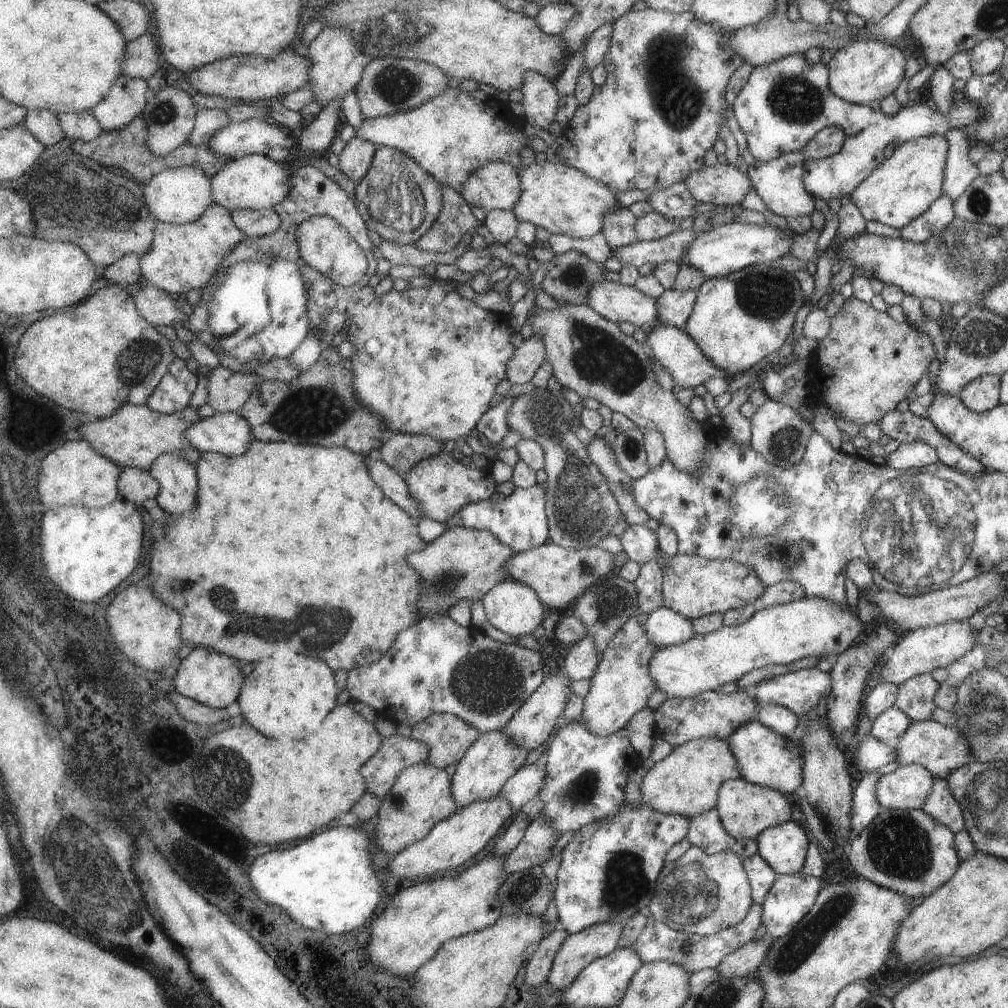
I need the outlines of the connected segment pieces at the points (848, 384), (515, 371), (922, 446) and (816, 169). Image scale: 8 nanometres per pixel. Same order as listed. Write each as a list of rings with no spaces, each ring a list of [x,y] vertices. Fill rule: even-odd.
[[[849,296],[839,308],[838,312],[830,318],[830,329],[818,341],[816,385],[818,393],[816,399],[825,402],[832,410],[832,418],[843,417],[859,427],[868,422],[878,423],[889,411],[895,409],[897,402],[901,402],[917,380],[927,372],[927,366],[933,360],[933,342],[921,329],[911,328],[905,321],[896,322],[887,314],[873,310],[868,301],[857,300]]]
[[[531,335],[527,340],[518,342],[517,352],[508,362],[508,380],[511,384],[529,382],[535,370],[544,360],[544,342],[541,335]]]
[[[921,441],[899,443],[899,446],[885,458],[887,466],[903,472],[924,470],[938,459],[937,450]]]
[[[803,54],[787,55],[769,64],[753,67],[744,86],[736,94],[731,110],[745,134],[746,149],[754,159],[761,162],[775,159],[777,155],[789,151],[800,151],[800,148],[824,126],[839,126],[844,132],[844,141],[839,151],[823,159],[807,160],[801,174],[803,190],[812,198],[820,198],[826,203],[831,198],[840,200],[842,196],[850,195],[855,187],[867,179],[871,172],[884,162],[884,148],[889,146],[892,140],[906,141],[913,137],[932,134],[944,136],[944,132],[952,128],[967,129],[984,114],[977,103],[966,102],[962,106],[953,106],[947,113],[941,114],[937,110],[931,110],[925,103],[915,103],[911,107],[900,107],[895,114],[887,116],[880,110],[872,110],[868,105],[848,103],[835,96],[828,87],[828,65],[820,61],[812,64],[803,58]]]

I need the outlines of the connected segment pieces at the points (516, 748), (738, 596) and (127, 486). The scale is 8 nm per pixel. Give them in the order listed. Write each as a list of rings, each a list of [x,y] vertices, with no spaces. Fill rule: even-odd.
[[[504,730],[483,733],[465,753],[464,759],[457,763],[452,783],[459,810],[468,804],[499,795],[509,778],[524,766],[529,751],[520,747]]]
[[[675,554],[666,558],[666,568],[662,572],[662,606],[674,610],[677,614],[696,619],[711,613],[721,613],[753,604],[764,594],[764,584],[756,572],[731,559],[711,559],[695,555]]]
[[[124,467],[119,488],[121,498],[143,507],[147,500],[155,500],[160,491],[160,484],[149,471],[137,467]]]

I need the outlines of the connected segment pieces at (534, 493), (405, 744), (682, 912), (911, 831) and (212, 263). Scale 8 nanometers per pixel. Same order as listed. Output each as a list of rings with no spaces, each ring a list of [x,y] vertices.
[[[537,482],[527,489],[517,487],[515,492],[503,502],[495,502],[492,498],[483,502],[469,503],[446,523],[453,527],[467,527],[490,530],[508,544],[515,552],[522,553],[530,548],[542,545],[548,537],[548,519],[545,512],[546,492]]]
[[[399,733],[384,738],[380,751],[361,768],[368,781],[368,792],[383,799],[403,770],[427,762],[430,746]]]
[[[691,845],[682,856],[665,864],[656,880],[655,895],[648,904],[646,914],[666,924],[670,929],[695,935],[709,935],[740,922],[751,907],[749,881],[741,868],[741,858],[731,851],[709,855],[704,849]]]
[[[884,809],[850,840],[846,857],[857,877],[913,899],[931,894],[952,878],[961,861],[955,849],[952,829],[921,809]]]
[[[217,203],[192,223],[178,225],[159,221],[151,250],[141,261],[143,277],[148,284],[166,290],[174,297],[183,297],[195,288],[204,289],[227,256],[245,238],[246,234],[233,220],[232,211]]]

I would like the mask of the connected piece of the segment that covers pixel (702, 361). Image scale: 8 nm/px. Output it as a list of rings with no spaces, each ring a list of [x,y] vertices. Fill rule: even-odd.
[[[659,324],[651,330],[646,331],[644,346],[652,350],[653,356],[671,373],[674,380],[673,390],[676,392],[680,388],[697,386],[704,384],[707,379],[715,376],[725,376],[725,372],[718,370],[704,355],[700,345],[696,343],[682,328],[675,328],[669,325]]]

